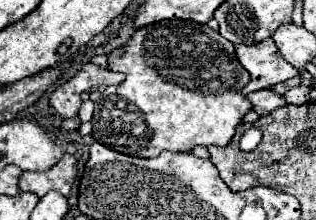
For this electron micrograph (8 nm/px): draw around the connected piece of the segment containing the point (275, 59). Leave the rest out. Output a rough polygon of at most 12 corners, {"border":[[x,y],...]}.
{"border":[[271,38],[239,46],[237,58],[251,74],[245,96],[299,74]]}

